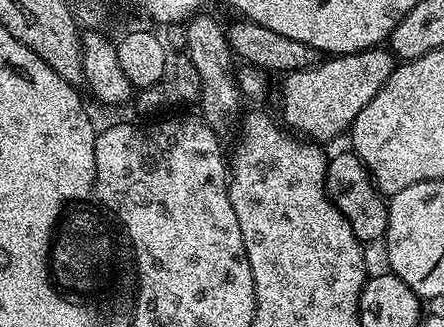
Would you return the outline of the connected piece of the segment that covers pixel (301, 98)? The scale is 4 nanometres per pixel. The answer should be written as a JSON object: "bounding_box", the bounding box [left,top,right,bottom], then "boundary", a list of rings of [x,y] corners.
{"bounding_box":[279,45,396,141],"boundary":[[[380,45],[367,51],[323,57],[313,67],[288,71],[282,76],[283,88],[279,91],[282,122],[308,141],[335,139],[342,131],[344,134],[355,122],[357,113],[377,97],[381,85],[389,81],[396,66],[395,56],[386,46]]]}

